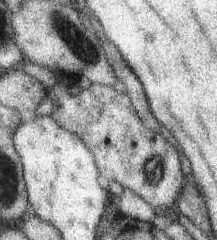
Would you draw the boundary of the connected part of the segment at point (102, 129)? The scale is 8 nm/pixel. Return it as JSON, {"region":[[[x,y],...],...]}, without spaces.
{"region":[[[58,77],[58,84],[49,89],[49,96],[55,101],[54,113],[52,114],[67,130],[73,134],[78,134],[87,146],[94,152],[99,166],[103,166],[103,176],[121,182],[121,186],[126,189],[134,190],[140,194],[147,202],[150,202],[157,208],[171,208],[175,206],[179,194],[183,192],[185,182],[191,178],[185,178],[183,172],[183,162],[177,152],[177,148],[159,132],[151,130],[146,125],[143,117],[135,108],[131,95],[121,93],[113,88],[113,84],[105,85],[103,83],[84,83],[81,94],[74,95],[70,91],[71,81],[63,77]]]}

